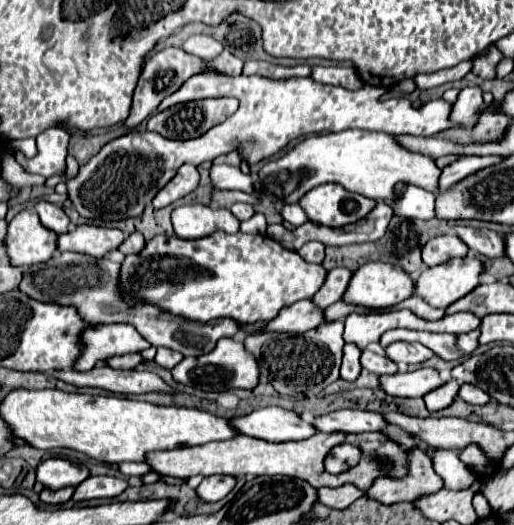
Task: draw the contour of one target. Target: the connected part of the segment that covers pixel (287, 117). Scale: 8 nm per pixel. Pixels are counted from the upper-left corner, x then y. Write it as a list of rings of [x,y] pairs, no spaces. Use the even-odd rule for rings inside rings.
[[[206,69],[206,71],[190,77],[176,93],[166,97],[158,105],[157,111],[164,111],[166,107],[172,107],[174,103],[186,103],[186,101],[192,101],[192,99],[236,97],[240,101],[240,105],[242,105],[242,123],[232,123],[232,127],[226,127],[226,131],[206,133],[206,139],[188,139],[188,141],[172,141],[172,139],[166,139],[166,137],[150,133],[150,131],[144,131],[144,133],[130,131],[130,133],[122,135],[122,149],[116,149],[116,139],[110,141],[108,145],[102,147],[102,151],[98,155],[94,155],[88,163],[84,163],[78,169],[76,177],[66,179],[70,201],[72,201],[72,205],[78,209],[78,213],[82,217],[102,219],[102,221],[120,221],[120,219],[136,217],[138,213],[142,213],[142,209],[152,201],[152,197],[176,175],[180,165],[184,165],[184,163],[200,165],[204,161],[216,159],[218,155],[236,151],[240,145],[244,145],[244,155],[248,157],[248,163],[254,165],[256,161],[278,153],[292,139],[298,139],[298,137],[304,137],[304,135],[310,135],[310,133],[364,129],[364,131],[384,131],[384,133],[390,133],[390,135],[410,133],[410,135],[418,135],[418,137],[430,137],[430,135],[434,135],[438,131],[454,127],[448,121],[448,113],[450,113],[452,105],[446,103],[444,99],[428,101],[424,107],[414,109],[410,105],[410,101],[404,99],[404,97],[380,101],[378,97],[381,97],[385,92],[386,89],[384,87],[370,87],[370,85],[364,85],[358,91],[348,91],[344,87],[324,85],[316,83],[312,79],[304,79],[304,77],[290,77],[290,79],[270,79],[270,77],[260,77],[260,75],[248,75],[248,77],[246,75],[234,75],[232,77],[232,75],[218,73],[214,69]]]

